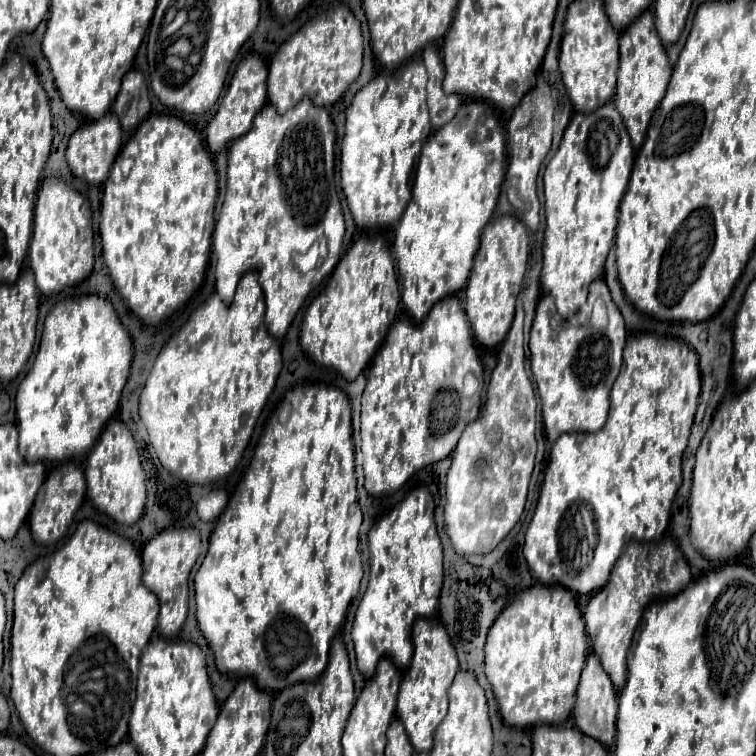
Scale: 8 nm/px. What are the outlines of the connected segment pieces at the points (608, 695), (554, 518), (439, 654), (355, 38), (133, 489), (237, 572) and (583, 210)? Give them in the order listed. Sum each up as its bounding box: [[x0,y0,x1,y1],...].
[[573,652,619,746],[523,334,699,594],[397,618,459,752],[267,2,363,114],[85,418,145,524],[195,384,363,690],[541,102,633,318]]

